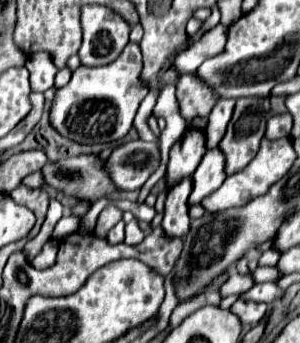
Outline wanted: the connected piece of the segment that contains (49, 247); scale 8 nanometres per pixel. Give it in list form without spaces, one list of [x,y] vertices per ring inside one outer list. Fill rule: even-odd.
[[[49,240],[39,251],[37,257],[31,259],[31,265],[38,270],[47,269],[54,265],[58,252],[58,243],[54,240]]]

